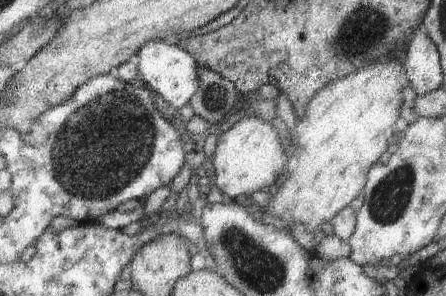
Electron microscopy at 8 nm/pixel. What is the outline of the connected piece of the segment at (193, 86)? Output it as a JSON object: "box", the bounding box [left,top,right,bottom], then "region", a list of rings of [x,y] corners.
{"box":[136,40,200,108],"region":[[[152,40],[146,44],[136,57],[143,82],[156,94],[164,97],[172,106],[184,108],[191,104],[192,98],[200,90],[200,64],[191,52],[179,44],[168,44],[165,40]]]}

